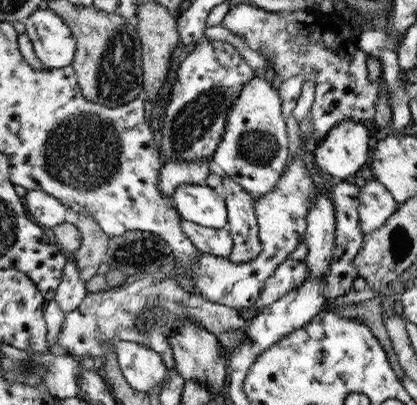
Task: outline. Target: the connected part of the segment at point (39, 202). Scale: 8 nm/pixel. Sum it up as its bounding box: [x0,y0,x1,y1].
[24,190,71,230]

